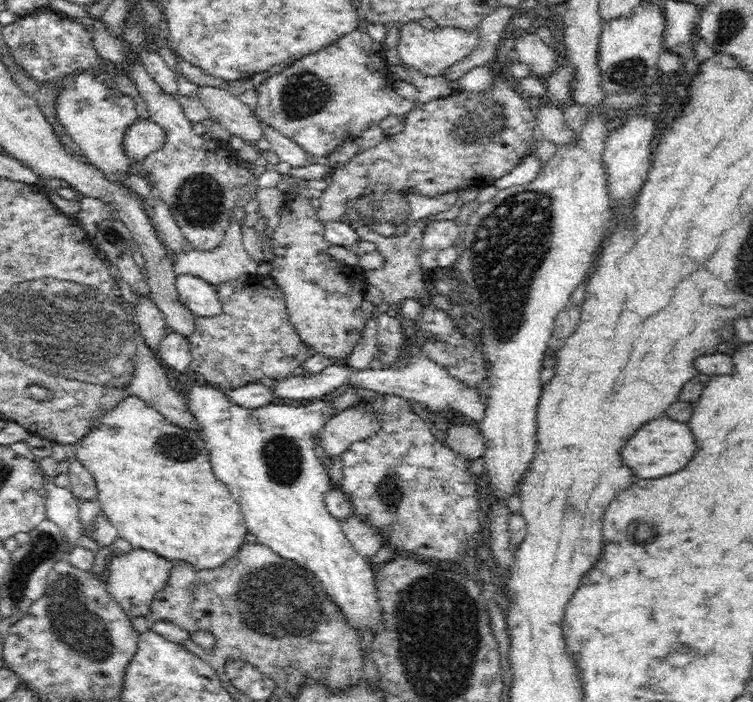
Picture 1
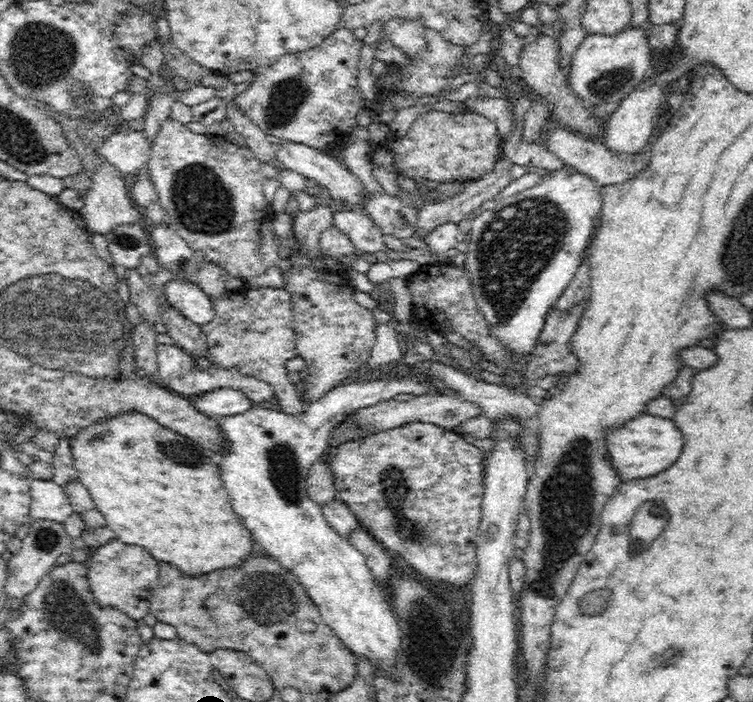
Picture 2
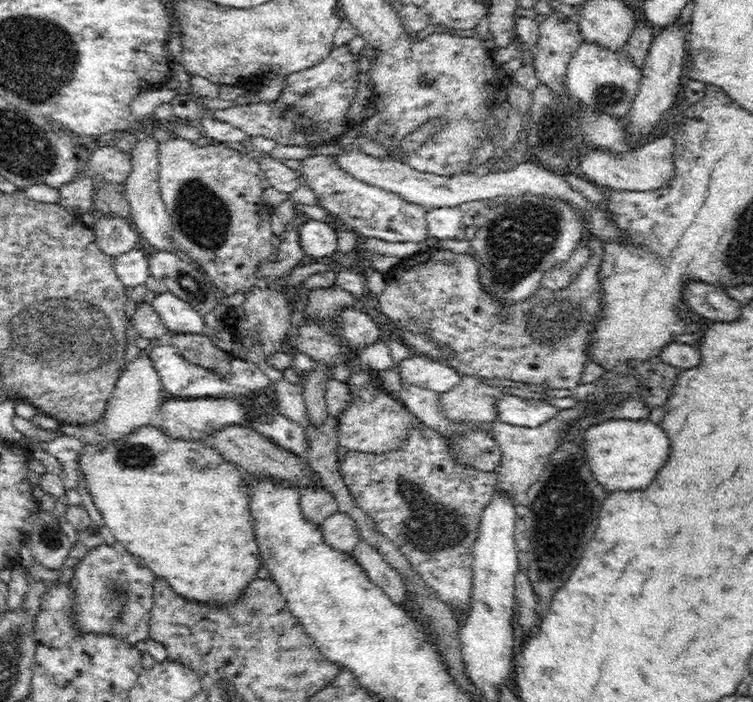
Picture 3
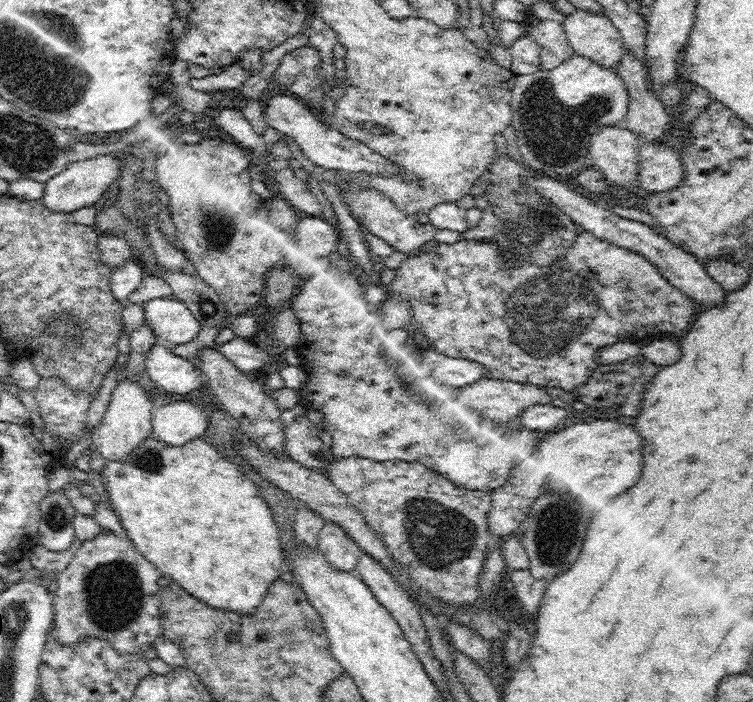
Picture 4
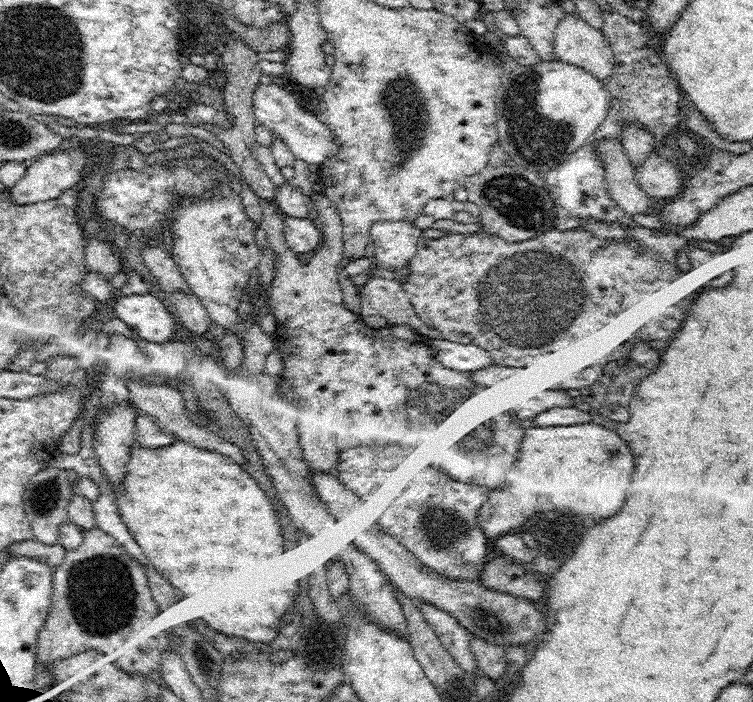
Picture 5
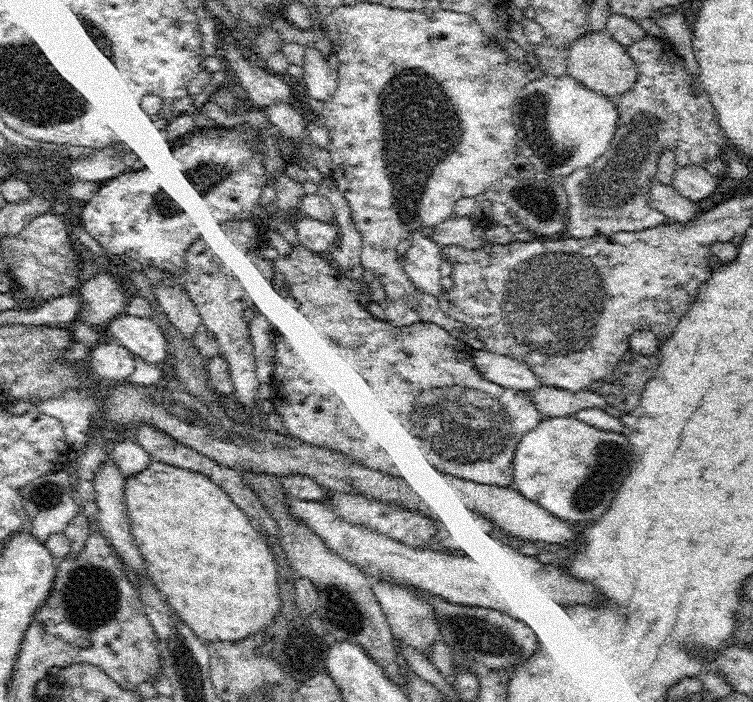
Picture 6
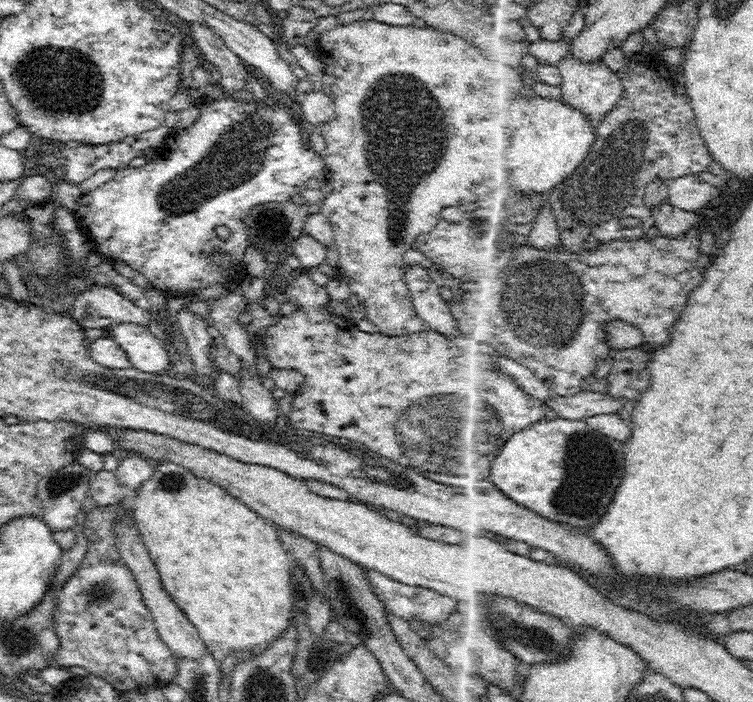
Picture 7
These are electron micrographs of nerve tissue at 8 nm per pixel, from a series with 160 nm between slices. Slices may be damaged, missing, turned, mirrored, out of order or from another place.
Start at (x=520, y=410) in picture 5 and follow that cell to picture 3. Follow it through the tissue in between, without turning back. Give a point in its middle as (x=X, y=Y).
(x=474, y=402)

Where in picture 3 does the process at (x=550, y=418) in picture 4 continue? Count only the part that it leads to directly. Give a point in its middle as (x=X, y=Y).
(x=516, y=410)

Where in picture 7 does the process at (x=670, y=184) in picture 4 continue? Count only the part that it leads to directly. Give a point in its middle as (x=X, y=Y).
(x=691, y=193)

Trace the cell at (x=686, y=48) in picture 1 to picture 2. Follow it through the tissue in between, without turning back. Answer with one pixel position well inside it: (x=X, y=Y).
(x=667, y=5)

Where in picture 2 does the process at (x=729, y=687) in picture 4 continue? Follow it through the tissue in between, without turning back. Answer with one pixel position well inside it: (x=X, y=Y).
(x=747, y=690)

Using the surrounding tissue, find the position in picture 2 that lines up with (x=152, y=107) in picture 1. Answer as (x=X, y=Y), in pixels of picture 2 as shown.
(x=151, y=107)

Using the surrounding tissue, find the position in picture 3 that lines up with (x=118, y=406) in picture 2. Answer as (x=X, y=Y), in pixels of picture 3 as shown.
(x=122, y=412)

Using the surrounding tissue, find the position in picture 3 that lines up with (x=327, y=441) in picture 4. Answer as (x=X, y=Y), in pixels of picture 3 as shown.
(x=336, y=442)

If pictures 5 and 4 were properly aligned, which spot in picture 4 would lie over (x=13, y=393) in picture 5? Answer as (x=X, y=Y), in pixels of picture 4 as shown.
(x=25, y=405)

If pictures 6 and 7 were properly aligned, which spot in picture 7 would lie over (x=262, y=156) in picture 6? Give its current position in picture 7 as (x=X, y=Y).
(x=255, y=166)

